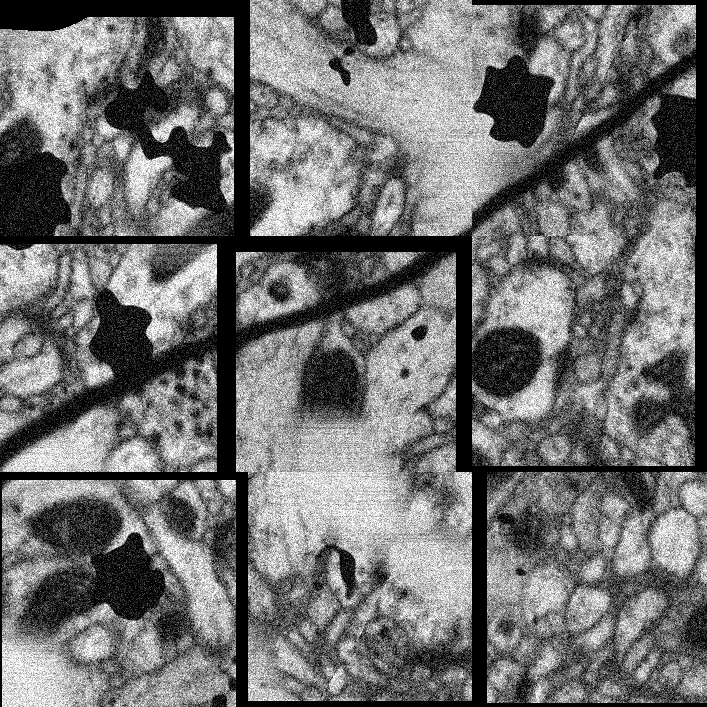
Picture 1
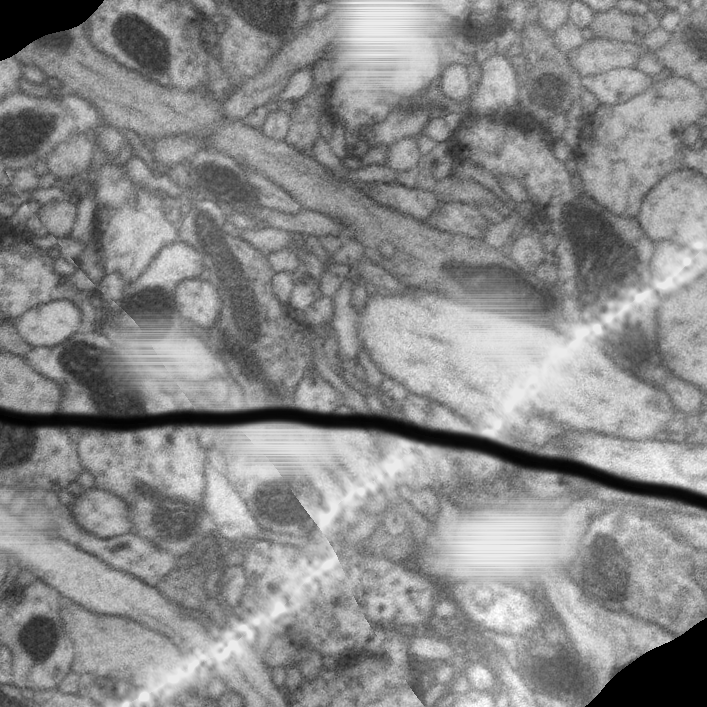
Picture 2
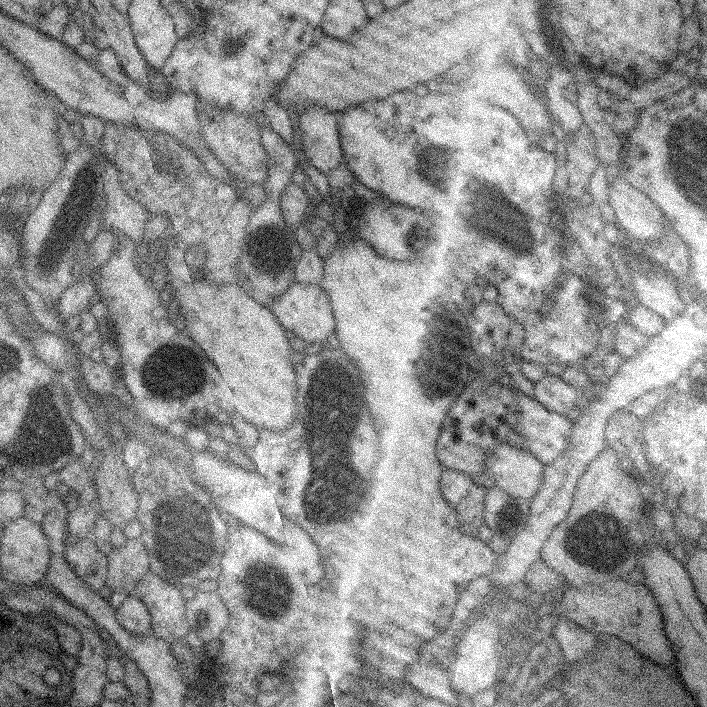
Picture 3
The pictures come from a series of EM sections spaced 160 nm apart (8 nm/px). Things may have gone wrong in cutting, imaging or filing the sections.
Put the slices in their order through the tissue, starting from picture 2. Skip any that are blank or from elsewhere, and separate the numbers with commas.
2, 1, 3

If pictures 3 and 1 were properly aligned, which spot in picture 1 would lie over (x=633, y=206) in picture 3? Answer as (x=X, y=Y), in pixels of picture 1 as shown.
(x=75, y=229)

